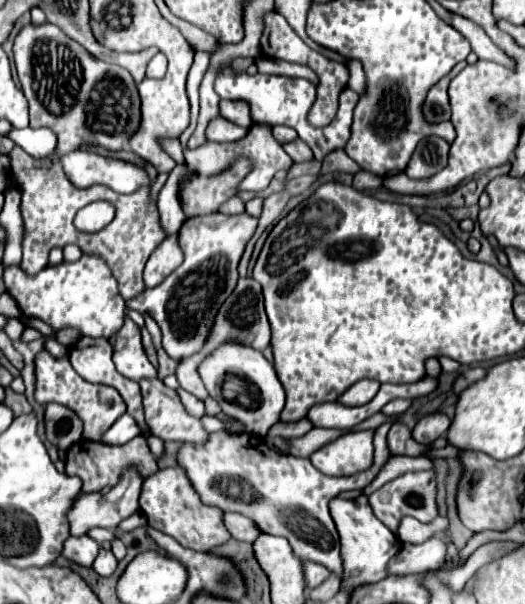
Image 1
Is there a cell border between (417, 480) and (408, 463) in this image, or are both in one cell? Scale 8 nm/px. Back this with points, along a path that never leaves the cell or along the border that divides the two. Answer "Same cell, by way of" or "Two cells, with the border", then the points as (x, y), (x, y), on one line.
Two cells, with the border (367, 496), (383, 487), (388, 481), (404, 473), (434, 470)

